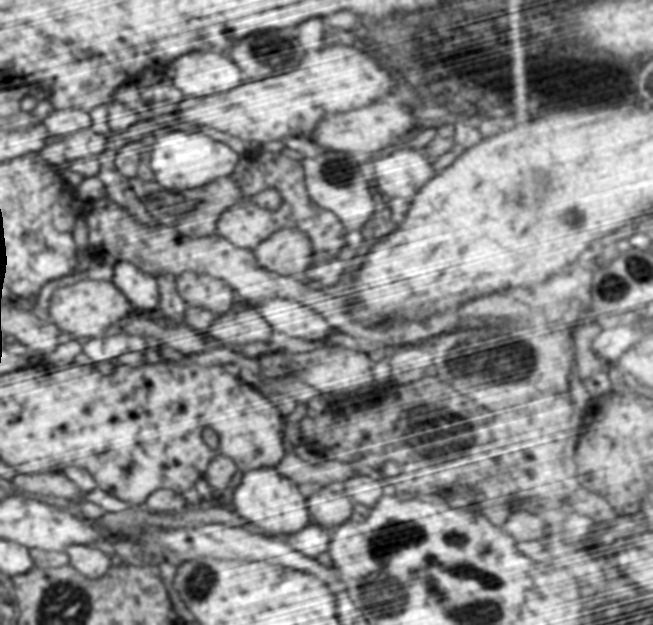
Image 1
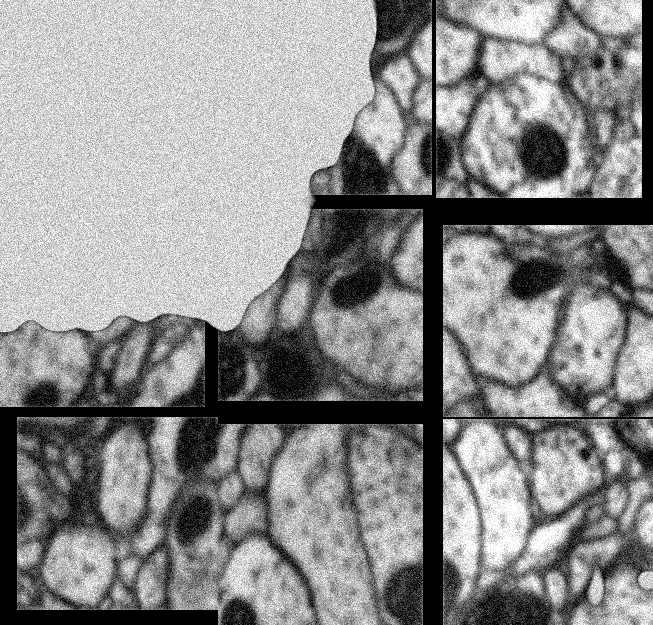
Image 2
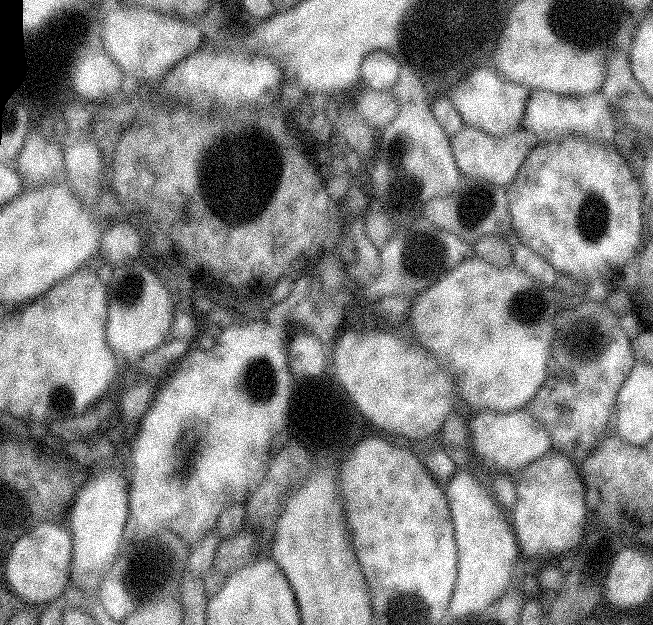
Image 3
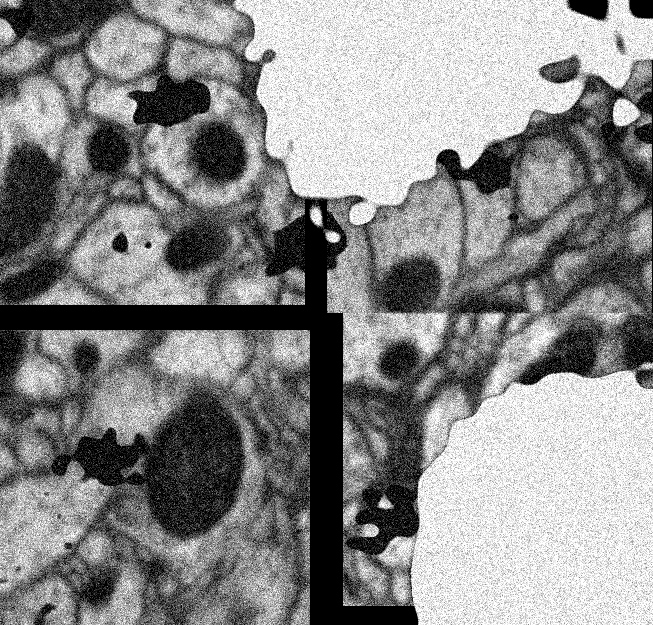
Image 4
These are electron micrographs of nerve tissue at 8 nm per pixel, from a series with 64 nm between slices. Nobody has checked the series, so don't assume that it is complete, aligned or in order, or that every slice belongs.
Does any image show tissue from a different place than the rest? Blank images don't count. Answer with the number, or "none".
1

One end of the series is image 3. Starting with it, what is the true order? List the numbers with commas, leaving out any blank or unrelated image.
3, 2, 4

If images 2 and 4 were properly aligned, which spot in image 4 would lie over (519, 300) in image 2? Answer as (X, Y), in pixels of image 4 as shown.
(170, 272)

